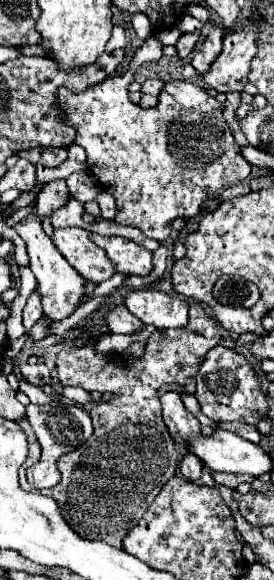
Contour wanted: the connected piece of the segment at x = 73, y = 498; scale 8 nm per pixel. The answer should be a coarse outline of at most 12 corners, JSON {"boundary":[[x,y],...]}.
{"boundary":[[199,303],[135,363],[65,343],[59,383],[111,391],[61,455],[79,535],[121,549],[175,475],[157,389],[193,393],[221,335]]}

